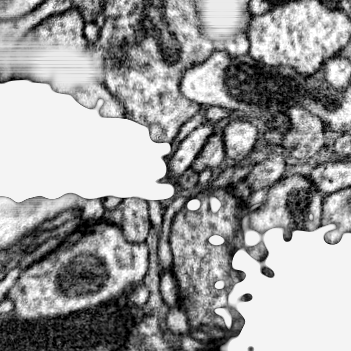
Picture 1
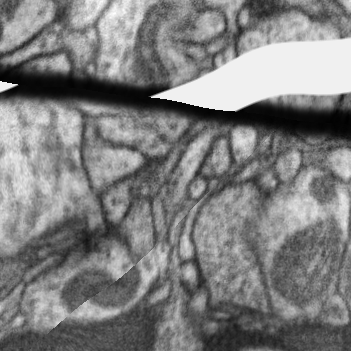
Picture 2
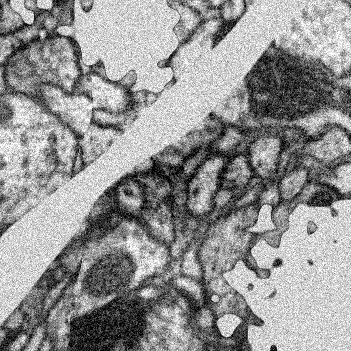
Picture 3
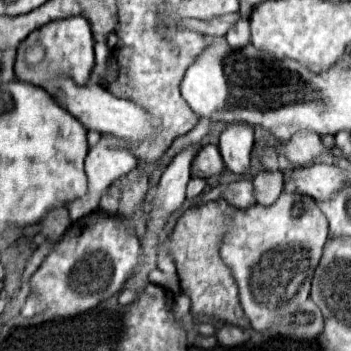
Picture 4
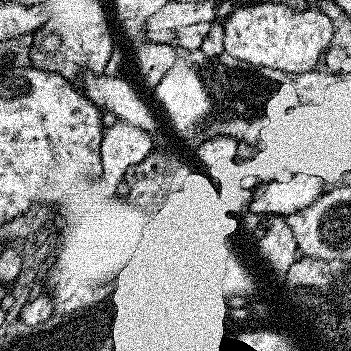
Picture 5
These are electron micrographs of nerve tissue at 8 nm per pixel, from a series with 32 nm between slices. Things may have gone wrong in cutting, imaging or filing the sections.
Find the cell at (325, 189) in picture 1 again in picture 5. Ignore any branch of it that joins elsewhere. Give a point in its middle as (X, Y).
(295, 192)

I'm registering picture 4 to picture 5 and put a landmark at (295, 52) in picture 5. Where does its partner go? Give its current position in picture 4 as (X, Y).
(322, 41)

